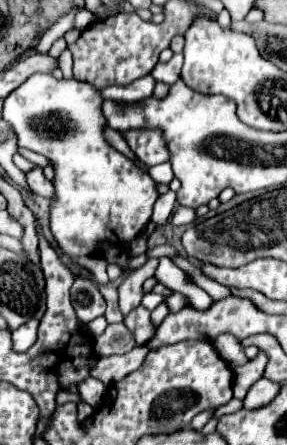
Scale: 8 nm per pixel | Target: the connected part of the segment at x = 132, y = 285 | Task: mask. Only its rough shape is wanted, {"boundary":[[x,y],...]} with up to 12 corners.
{"boundary":[[156,258],[134,270],[120,286],[120,312],[142,302],[142,282],[154,276]]}

